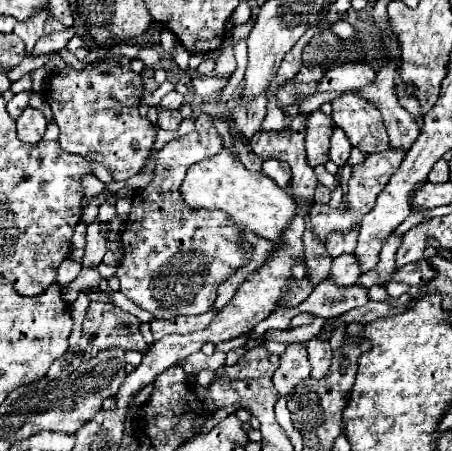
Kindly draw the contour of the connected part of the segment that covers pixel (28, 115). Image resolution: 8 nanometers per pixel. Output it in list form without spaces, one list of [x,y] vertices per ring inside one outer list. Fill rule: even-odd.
[[[26,109],[20,117],[18,117],[18,137],[22,143],[26,145],[34,145],[38,141],[42,141],[44,131],[46,131],[46,119],[42,115],[42,111],[38,109]]]

